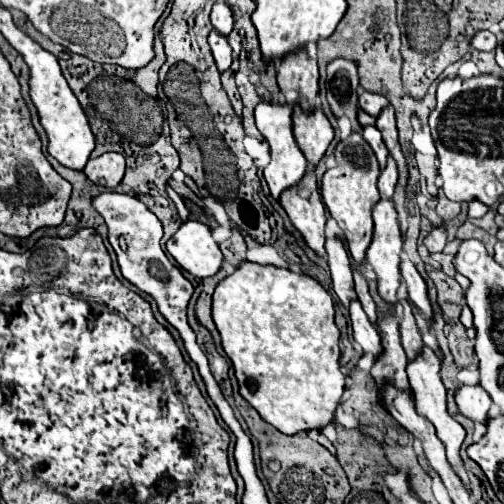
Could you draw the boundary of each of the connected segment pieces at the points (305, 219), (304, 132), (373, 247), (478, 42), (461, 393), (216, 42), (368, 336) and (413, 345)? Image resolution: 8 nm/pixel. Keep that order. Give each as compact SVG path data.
M304 176L302 184L290 188L280 196L280 206L286 210L294 228L302 234L306 244L322 258L324 252L324 224L326 208L320 200L316 176Z
M296 104L292 106L292 124L294 124L294 138L298 148L306 156L308 164L316 166L334 138L334 130L328 118L318 108L310 114L300 112Z
M380 200L372 212L374 216L374 238L366 252L366 262L376 272L378 294L384 302L396 304L396 292L400 286L400 250L402 234L396 220L392 200Z
M482 30L472 38L472 48L482 50L482 52L490 52L496 46L498 46L498 38L490 30Z
M462 386L456 392L456 404L460 412L474 422L488 422L488 410L492 406L490 396L480 386Z
M210 32L208 36L208 44L212 48L212 54L214 54L214 60L216 60L216 66L218 66L218 72L226 72L232 64L232 48L230 44L226 42L224 36L220 36L218 32Z
M354 300L350 304L350 322L352 322L352 330L354 330L354 342L358 346L362 346L364 354L372 354L374 358L378 358L382 354L380 334L376 332L376 326L370 324L370 320L364 314L364 310L360 308L358 300Z
M402 300L402 306L404 306L404 322L400 324L402 346L404 346L404 352L406 352L408 360L414 360L422 350L422 336L418 332L416 322L414 322L414 314L410 310L408 300Z

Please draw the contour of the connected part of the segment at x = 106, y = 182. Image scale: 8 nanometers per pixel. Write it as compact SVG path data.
M106 152L94 160L88 160L84 172L94 184L116 188L124 176L124 168L126 168L126 160L122 154Z

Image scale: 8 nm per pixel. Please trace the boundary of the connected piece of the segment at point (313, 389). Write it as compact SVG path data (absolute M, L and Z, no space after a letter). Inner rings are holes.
M242 262L212 294L212 318L222 336L222 348L234 364L242 398L284 434L320 430L334 422L334 410L344 392L346 376L340 370L340 332L334 324L332 296L308 274L278 266Z

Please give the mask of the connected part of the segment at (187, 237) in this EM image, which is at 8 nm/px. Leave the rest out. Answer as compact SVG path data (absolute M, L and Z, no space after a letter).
M186 220L166 242L166 248L176 264L196 278L208 278L220 270L222 252L210 228L200 220Z

